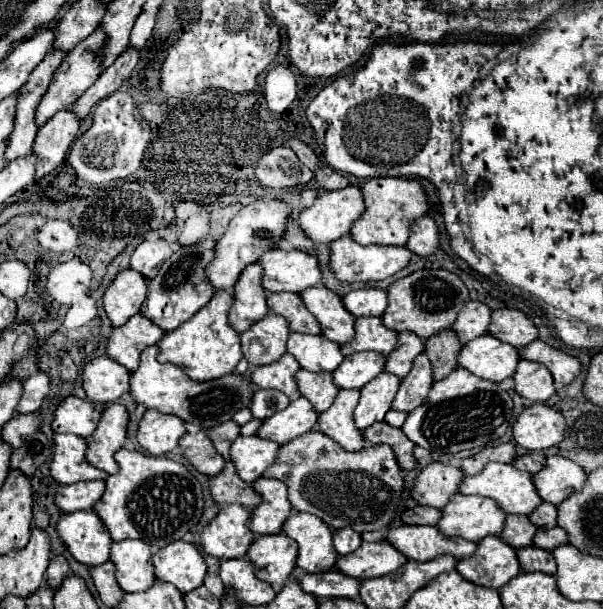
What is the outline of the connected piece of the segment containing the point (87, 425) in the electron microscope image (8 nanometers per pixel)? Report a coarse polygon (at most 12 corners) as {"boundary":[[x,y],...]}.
{"boundary":[[90,400],[60,402],[54,432],[88,438],[102,410]]}

